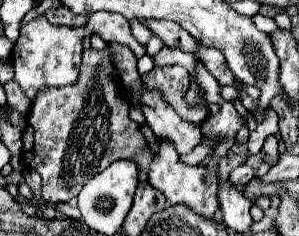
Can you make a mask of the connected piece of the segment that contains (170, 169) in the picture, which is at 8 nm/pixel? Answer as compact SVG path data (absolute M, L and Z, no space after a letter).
M165 138L159 144L147 144L147 148L153 152L153 162L149 166L149 174L147 174L147 182L161 190L167 198L167 204L187 204L189 208L193 208L193 212L205 216L205 218L217 218L219 212L219 200L217 200L217 190L219 190L219 180L215 170L207 170L205 166L187 166L179 160L179 154L175 150L175 146L171 146L171 142L167 142Z

